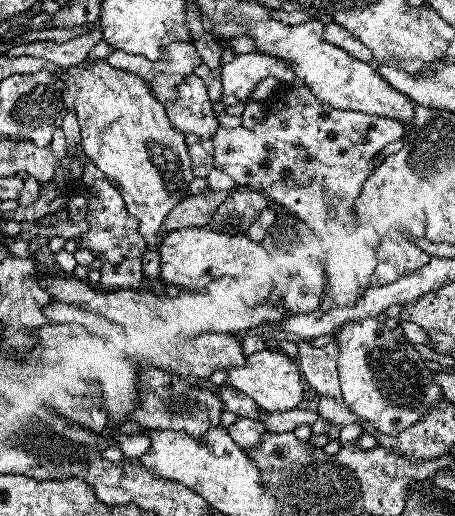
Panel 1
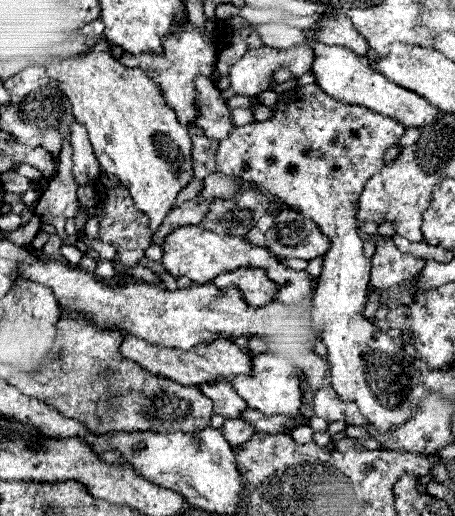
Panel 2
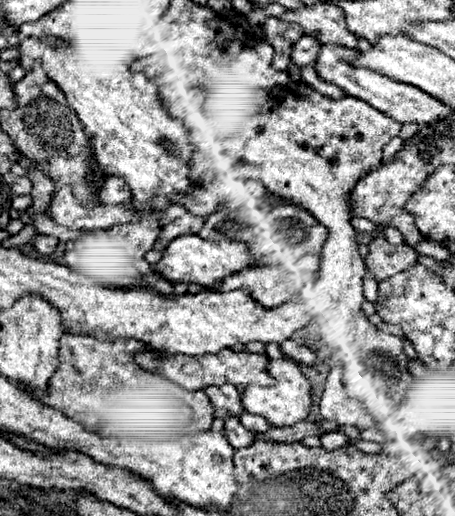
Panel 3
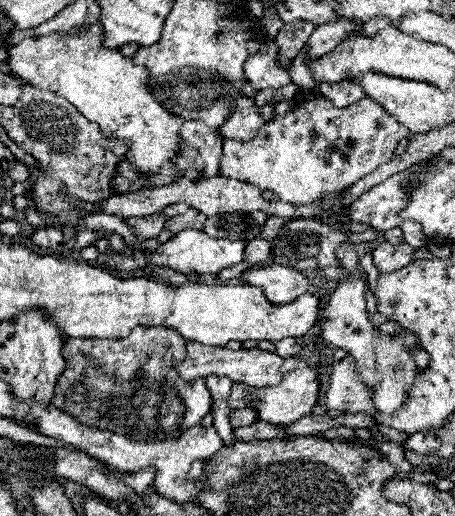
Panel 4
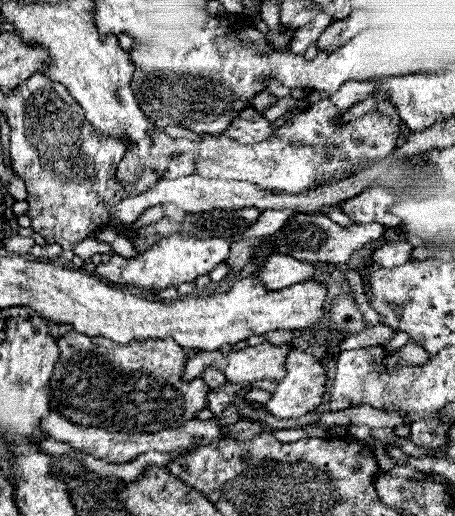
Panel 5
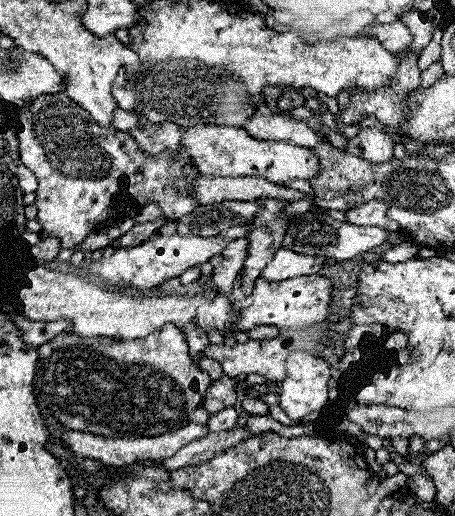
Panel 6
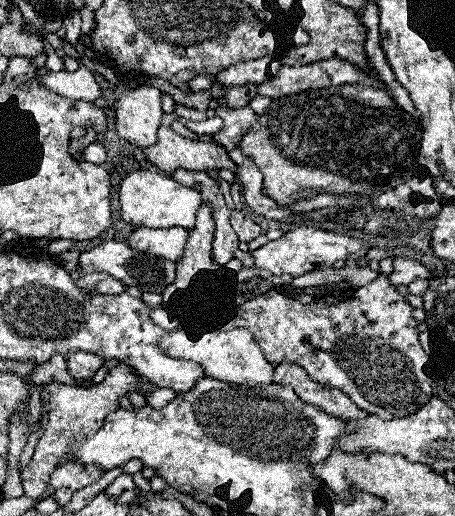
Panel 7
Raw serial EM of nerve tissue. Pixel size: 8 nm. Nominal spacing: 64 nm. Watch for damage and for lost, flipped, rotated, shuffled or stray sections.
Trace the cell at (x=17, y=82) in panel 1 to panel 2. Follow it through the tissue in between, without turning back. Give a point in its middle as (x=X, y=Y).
(x=39, y=116)

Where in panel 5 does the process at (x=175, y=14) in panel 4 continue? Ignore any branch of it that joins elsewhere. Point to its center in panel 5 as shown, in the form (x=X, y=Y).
(x=198, y=76)

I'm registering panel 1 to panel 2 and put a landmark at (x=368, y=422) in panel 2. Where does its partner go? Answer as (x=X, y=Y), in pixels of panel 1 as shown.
(x=374, y=418)

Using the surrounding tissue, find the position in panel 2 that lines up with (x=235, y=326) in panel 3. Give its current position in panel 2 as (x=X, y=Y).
(x=231, y=320)

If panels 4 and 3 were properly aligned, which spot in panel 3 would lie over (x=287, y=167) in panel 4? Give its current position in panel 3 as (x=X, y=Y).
(x=281, y=157)

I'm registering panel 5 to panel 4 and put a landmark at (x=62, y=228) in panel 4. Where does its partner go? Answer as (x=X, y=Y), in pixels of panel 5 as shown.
(x=59, y=241)

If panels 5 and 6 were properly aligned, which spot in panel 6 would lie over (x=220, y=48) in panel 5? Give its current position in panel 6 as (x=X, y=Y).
(x=221, y=36)

